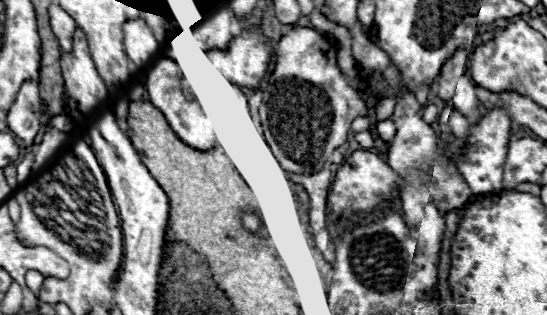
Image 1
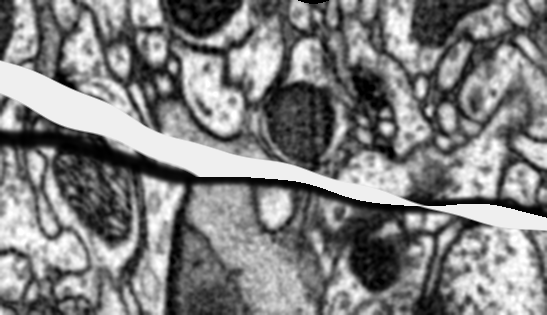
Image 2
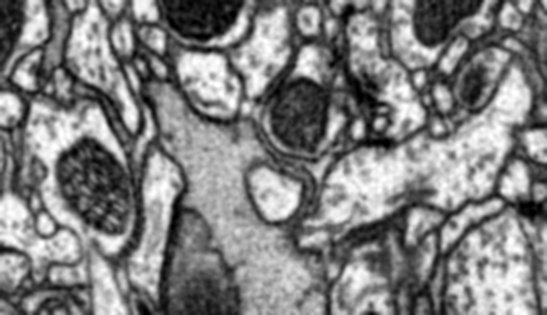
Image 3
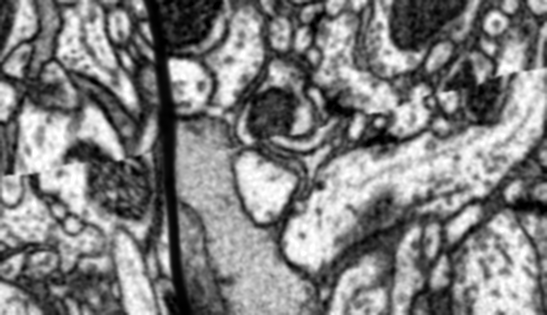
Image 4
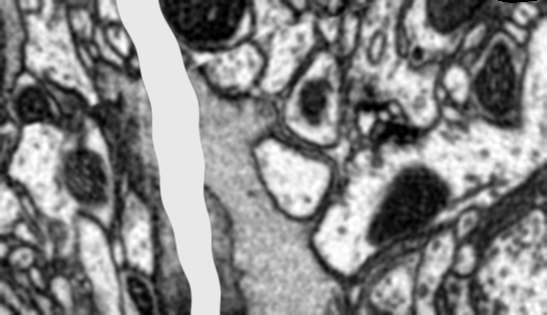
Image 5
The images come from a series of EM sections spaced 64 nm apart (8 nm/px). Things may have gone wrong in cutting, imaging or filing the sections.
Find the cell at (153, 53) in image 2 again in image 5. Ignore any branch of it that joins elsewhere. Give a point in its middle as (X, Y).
(118, 37)

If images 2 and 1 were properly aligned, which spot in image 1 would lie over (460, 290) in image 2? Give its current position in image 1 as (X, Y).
(475, 266)

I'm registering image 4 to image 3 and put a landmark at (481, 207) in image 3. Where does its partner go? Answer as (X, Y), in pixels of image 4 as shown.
(482, 208)

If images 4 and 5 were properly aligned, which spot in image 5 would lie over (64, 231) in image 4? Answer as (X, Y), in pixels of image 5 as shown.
(35, 224)

